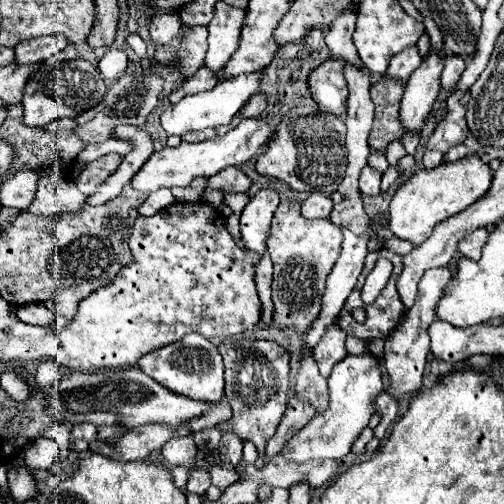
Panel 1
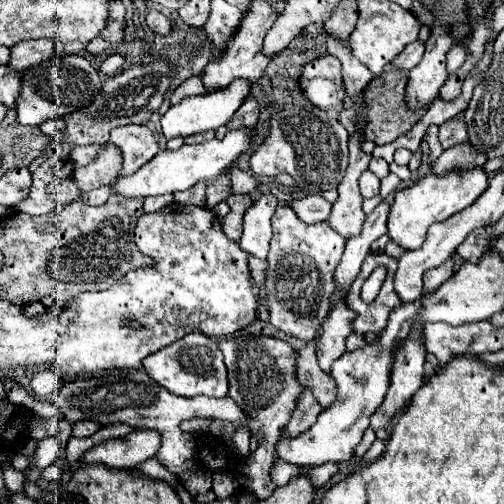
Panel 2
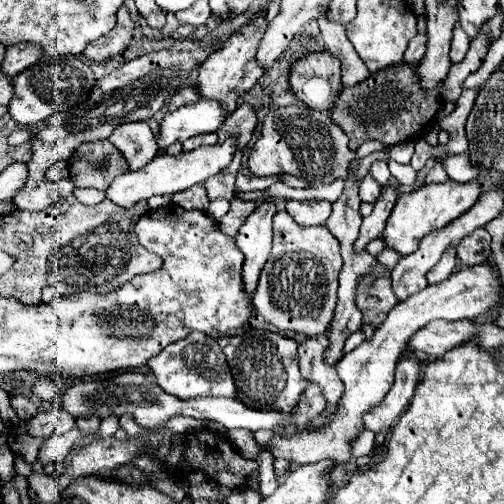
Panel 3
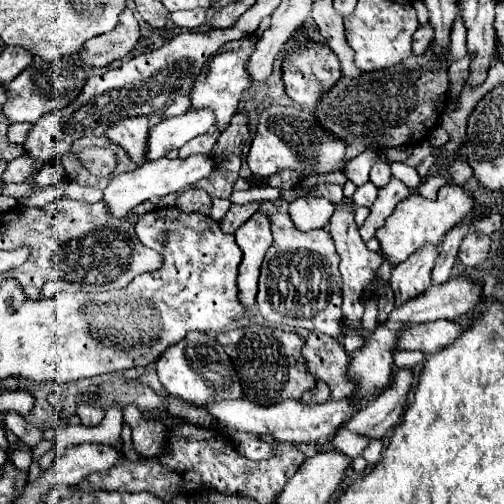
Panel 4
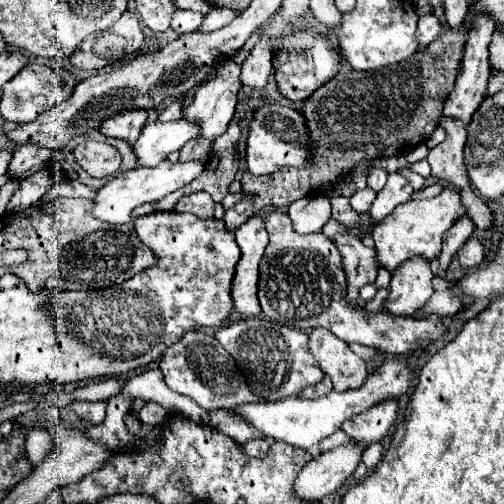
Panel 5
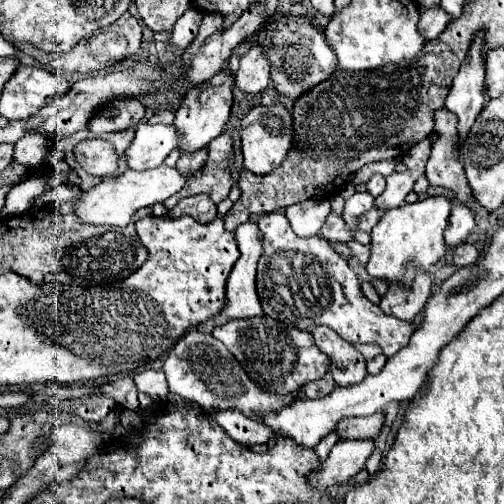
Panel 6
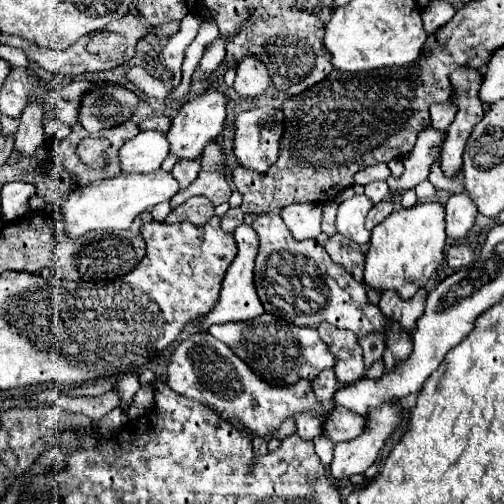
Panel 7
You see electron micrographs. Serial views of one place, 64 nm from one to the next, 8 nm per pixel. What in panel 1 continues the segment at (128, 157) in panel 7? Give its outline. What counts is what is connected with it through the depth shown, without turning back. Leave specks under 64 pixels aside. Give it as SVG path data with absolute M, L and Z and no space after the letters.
M262 70L260 72L250 72L250 74L240 74L234 76L232 80L222 80L218 82L212 90L200 92L194 96L184 96L178 104L168 106L160 114L160 124L166 130L168 136L184 136L186 132L192 130L206 130L206 128L216 128L220 124L228 124L232 116L250 100L260 90L260 80L262 80Z

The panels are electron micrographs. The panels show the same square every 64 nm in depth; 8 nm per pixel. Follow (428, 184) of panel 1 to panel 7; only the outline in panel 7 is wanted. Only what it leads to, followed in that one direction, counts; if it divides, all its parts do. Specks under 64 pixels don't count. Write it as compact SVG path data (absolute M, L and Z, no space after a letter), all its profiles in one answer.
M424 202L412 208L398 208L372 230L372 240L366 252L364 282L380 292L392 288L402 298L412 298L418 288L426 286L430 274L440 268L444 262L444 250L444 204Z

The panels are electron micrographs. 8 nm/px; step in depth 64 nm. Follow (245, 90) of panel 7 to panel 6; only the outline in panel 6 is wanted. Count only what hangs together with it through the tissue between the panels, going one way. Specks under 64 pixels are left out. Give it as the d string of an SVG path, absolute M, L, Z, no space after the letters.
M252 46L240 60L240 68L236 72L236 86L248 94L256 94L268 86L270 80L270 64L264 56L262 46Z

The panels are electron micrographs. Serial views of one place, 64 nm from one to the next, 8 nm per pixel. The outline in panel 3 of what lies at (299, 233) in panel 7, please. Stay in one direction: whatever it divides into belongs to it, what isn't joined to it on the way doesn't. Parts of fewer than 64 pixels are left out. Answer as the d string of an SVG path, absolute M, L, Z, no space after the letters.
M302 200L286 202L286 210L300 226L318 226L324 224L332 212L330 202L326 200Z

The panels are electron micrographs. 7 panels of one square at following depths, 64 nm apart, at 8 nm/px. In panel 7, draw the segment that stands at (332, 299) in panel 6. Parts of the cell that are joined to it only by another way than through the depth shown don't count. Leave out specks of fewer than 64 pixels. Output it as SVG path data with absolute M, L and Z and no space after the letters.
M278 212L260 214L252 228L260 236L260 252L256 258L254 284L258 298L264 310L280 320L288 320L296 326L316 328L322 322L328 322L336 328L344 328L356 332L356 336L366 336L366 332L384 332L388 336L388 344L384 350L386 370L394 366L394 362L404 360L412 350L410 334L396 324L396 320L388 320L378 306L370 304L366 298L366 290L362 284L348 276L340 264L336 264L318 240L294 240L288 232L284 220L280 220Z

